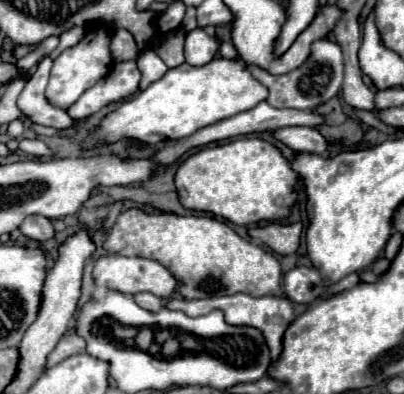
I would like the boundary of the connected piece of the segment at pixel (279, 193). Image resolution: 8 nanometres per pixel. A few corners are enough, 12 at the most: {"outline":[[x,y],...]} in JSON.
{"outline":[[237,138],[175,174],[185,208],[237,226],[285,220],[297,172]]}

